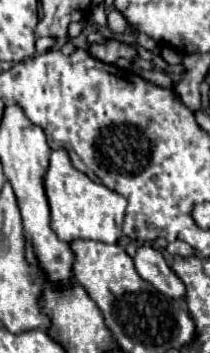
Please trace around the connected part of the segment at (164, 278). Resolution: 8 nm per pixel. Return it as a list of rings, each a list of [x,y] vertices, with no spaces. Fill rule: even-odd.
[[[149,245],[139,247],[137,255],[135,255],[135,269],[147,283],[151,283],[163,295],[173,297],[173,299],[183,299],[185,297],[183,281],[167,265],[161,251],[157,251]]]

